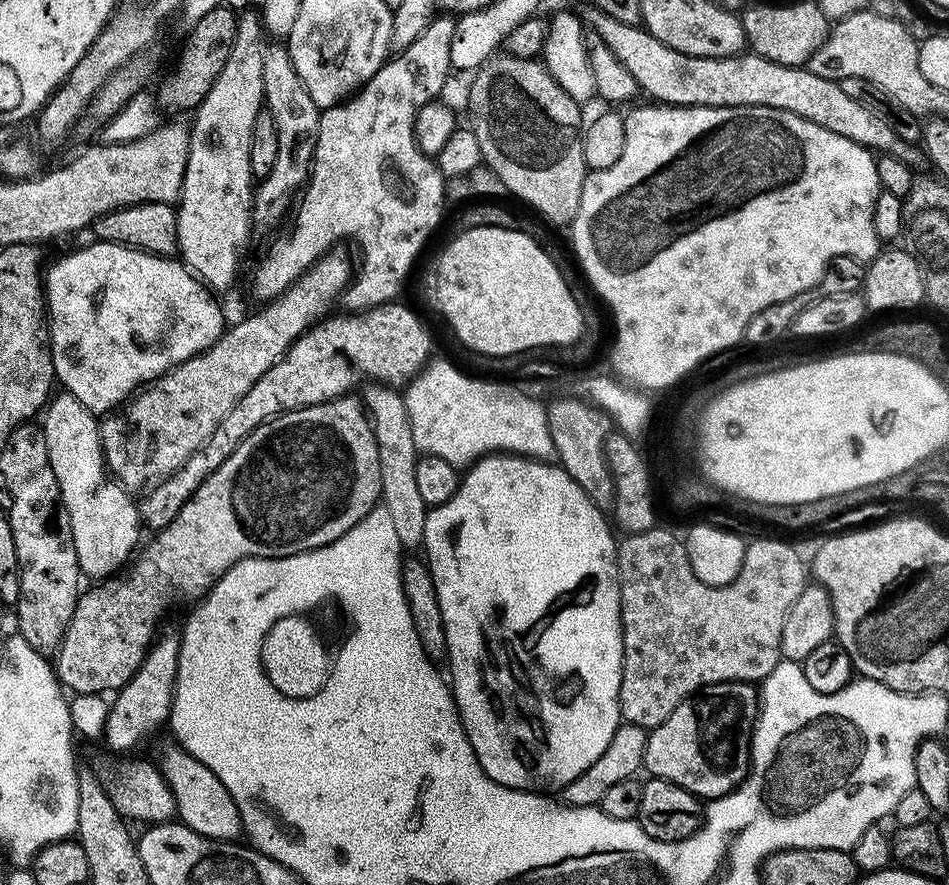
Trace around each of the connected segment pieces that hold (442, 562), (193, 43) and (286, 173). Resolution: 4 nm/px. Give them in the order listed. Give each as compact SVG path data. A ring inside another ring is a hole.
M491 454L477 459L463 473L458 490L454 494L454 498L450 498L450 502L446 502L437 508L428 508L426 512L428 517L424 520L425 554L423 553L423 555L426 557L430 574L434 578L434 590L436 591L434 603L440 607L440 624L444 627L444 644L448 647L448 668L446 667L446 672L450 677L452 697L456 699L456 709L460 715L462 726L466 730L466 738L470 738L470 746L474 746L474 754L478 758L482 770L486 770L486 774L490 774L490 778L494 778L494 782L498 782L507 788L517 788L519 792L548 790L544 788L563 790L570 782L574 782L574 778L578 778L578 774L582 774L582 770L594 766L594 762L598 762L598 758L602 758L602 750L606 750L606 746L610 746L610 738L614 738L614 730L618 730L622 723L620 715L620 683L624 677L624 631L620 625L620 571L616 568L616 549L618 544L615 539L612 541L614 532L610 527L609 521L604 521L604 516L600 513L599 506L592 500L595 499L593 499L590 493L582 490L582 486L578 486L578 482L574 482L574 478L570 478L570 474L566 474L566 470L555 463L544 463L541 460L535 460L528 456Z
M228 6L211 10L200 22L187 33L188 41L176 60L176 73L165 82L158 93L158 104L165 112L191 113L209 94L211 87L222 74L223 67L229 61L230 52L234 47L235 34L238 33L238 16Z
M272 42L272 45L269 43L264 48L262 82L265 83L264 104L266 111L274 118L280 149L274 162L274 170L270 170L270 174L263 177L255 189L254 220L257 225L272 224L284 215L287 217L293 207L294 197L307 185L312 171L312 157L316 154L322 111L314 98L310 98L302 78L298 78L298 70L294 70L294 62L283 43Z

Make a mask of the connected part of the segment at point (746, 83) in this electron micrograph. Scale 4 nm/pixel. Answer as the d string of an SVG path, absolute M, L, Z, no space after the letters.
M593 7L587 11L587 27L597 32L614 58L618 58L618 62L630 70L637 89L643 95L645 92L653 96L656 99L653 101L661 105L681 108L773 108L798 114L798 118L806 118L806 122L834 130L834 134L842 134L842 138L854 136L854 105L842 90L839 80L818 78L818 74L806 66L782 66L755 54L722 58L692 57L666 46L658 38L652 37L643 26L618 22Z

